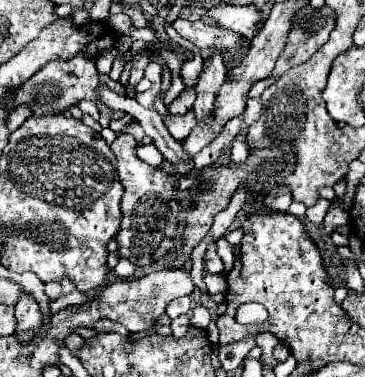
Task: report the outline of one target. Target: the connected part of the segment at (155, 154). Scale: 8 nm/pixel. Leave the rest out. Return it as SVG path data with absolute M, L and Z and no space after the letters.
M142 145L142 147L138 147L138 157L144 161L144 163L148 163L150 167L158 167L162 161L164 161L164 157L162 157L162 153L154 147L154 145Z

